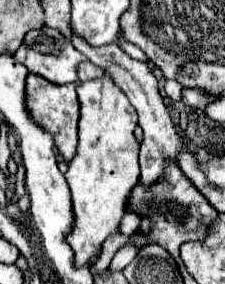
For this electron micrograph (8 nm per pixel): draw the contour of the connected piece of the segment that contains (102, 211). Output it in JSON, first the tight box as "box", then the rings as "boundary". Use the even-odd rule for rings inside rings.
{"box":[65,71,139,267],"boundary":[[[105,71],[103,77],[97,77],[87,83],[79,83],[77,95],[81,103],[79,145],[65,173],[67,185],[71,189],[71,201],[73,201],[73,225],[71,225],[71,231],[65,235],[65,241],[75,253],[75,267],[85,267],[85,265],[95,263],[101,257],[103,243],[107,237],[121,233],[119,225],[121,225],[123,215],[127,213],[131,191],[139,183],[139,141],[133,133],[137,127],[135,107],[131,105],[127,95],[115,85],[109,71]]]}

